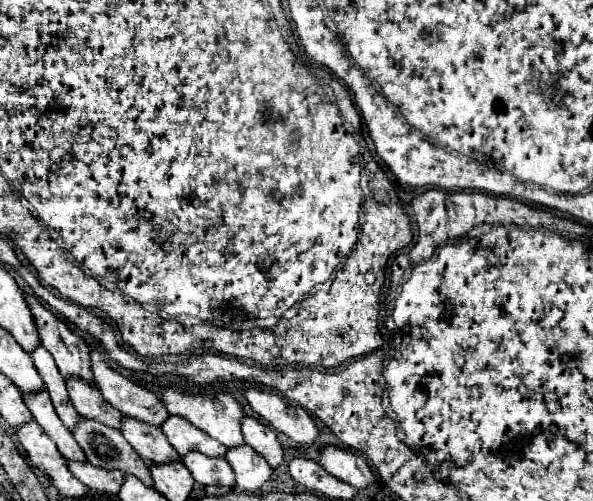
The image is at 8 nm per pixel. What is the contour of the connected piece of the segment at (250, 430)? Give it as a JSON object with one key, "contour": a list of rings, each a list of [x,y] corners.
{"contour":[[[245,415],[241,419],[241,433],[245,443],[253,447],[259,455],[263,455],[273,469],[283,461],[283,447],[277,439],[277,433],[269,425],[261,423],[255,417]]]}

